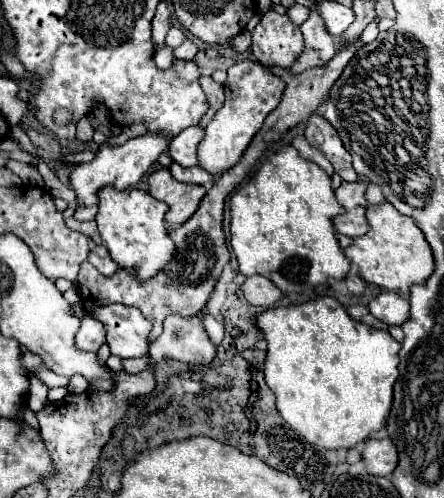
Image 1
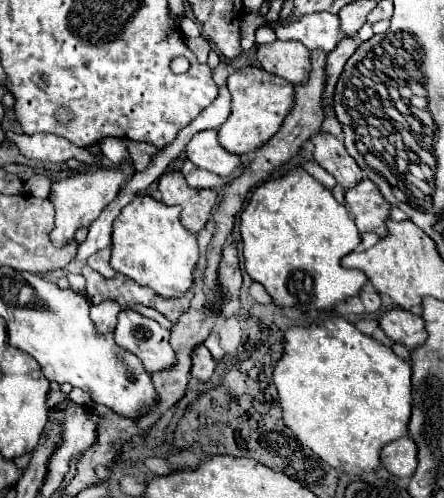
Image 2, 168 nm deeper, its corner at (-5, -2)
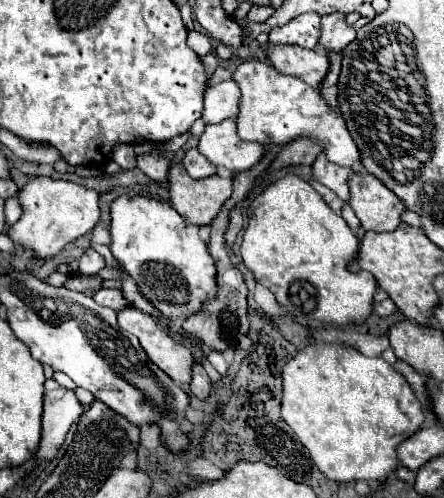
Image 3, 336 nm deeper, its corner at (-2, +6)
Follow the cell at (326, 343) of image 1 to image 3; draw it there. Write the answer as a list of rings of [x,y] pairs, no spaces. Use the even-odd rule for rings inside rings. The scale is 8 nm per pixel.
[[[324,340],[320,342],[308,342],[300,352],[296,352],[294,358],[290,358],[284,368],[282,368],[282,418],[284,422],[288,422],[292,426],[292,430],[296,432],[296,436],[300,438],[300,442],[308,448],[310,452],[310,458],[316,462],[316,466],[320,468],[320,472],[330,478],[330,480],[336,480],[336,482],[350,482],[350,480],[382,480],[386,478],[388,474],[394,472],[394,468],[398,466],[398,458],[396,458],[396,446],[398,446],[398,440],[400,436],[410,436],[414,434],[422,422],[424,422],[424,410],[422,410],[422,404],[418,402],[412,386],[406,382],[406,378],[396,370],[392,368],[386,360],[382,358],[368,358],[364,354],[360,354],[356,348],[350,348],[348,344],[328,344]]]

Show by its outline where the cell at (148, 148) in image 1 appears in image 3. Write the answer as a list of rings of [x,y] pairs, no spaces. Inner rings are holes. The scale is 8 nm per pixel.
[[[34,176],[20,192],[24,214],[8,230],[8,236],[12,238],[12,242],[24,248],[24,252],[14,256],[12,266],[16,270],[26,270],[26,264],[30,260],[56,256],[66,244],[88,234],[100,220],[98,198],[100,194],[96,190],[88,190],[80,184],[66,182],[66,180],[54,180],[48,176]]]

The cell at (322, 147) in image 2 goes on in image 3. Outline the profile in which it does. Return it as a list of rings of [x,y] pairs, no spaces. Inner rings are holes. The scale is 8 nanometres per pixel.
[[[318,156],[316,162],[312,164],[312,172],[314,172],[314,178],[318,182],[322,182],[330,190],[334,190],[344,202],[348,202],[350,194],[348,194],[348,184],[346,182],[350,178],[350,168],[330,164],[330,160],[326,160],[326,156]]]

